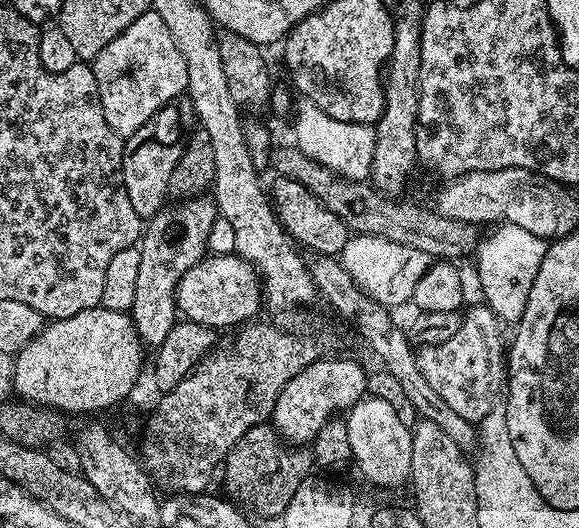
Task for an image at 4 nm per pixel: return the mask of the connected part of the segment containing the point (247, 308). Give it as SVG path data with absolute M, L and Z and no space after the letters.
M209 254L200 260L197 265L180 277L181 285L177 288L175 304L182 308L184 315L195 323L227 327L252 321L257 311L263 308L263 301L257 297L257 284L253 284L253 272L249 272L249 264L241 264L243 258L236 254Z

